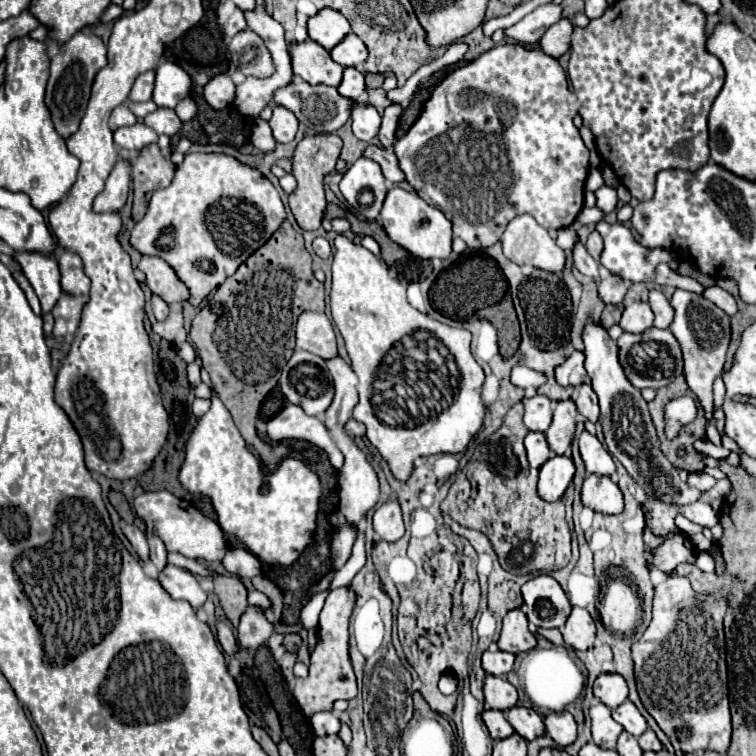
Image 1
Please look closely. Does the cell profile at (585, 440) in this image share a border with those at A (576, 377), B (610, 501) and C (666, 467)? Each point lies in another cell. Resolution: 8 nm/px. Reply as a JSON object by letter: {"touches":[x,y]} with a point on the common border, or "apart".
{"A":"apart","B":{"touches":[599,474]},"C":{"touches":[611,455]}}

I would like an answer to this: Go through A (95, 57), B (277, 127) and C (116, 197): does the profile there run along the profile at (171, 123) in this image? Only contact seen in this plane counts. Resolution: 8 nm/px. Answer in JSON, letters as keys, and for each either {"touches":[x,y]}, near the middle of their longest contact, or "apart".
{"A":"apart","B":"apart","C":"apart"}

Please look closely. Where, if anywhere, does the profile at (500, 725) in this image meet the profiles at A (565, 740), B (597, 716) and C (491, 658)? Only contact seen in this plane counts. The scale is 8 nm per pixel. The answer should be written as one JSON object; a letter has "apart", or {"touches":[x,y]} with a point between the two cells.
{"A":"apart","B":"apart","C":"apart"}

